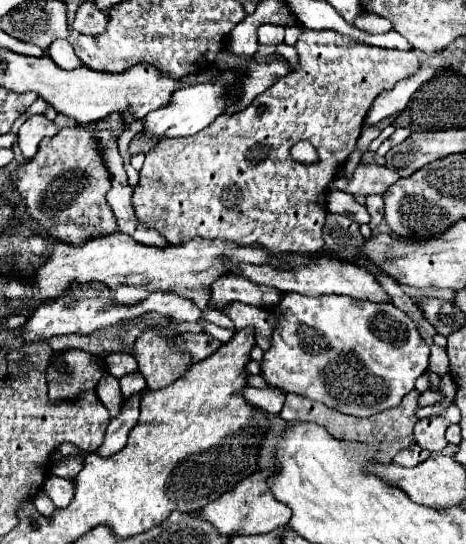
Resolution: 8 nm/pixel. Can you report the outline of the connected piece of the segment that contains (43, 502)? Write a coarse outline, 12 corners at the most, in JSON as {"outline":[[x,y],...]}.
{"outline":[[38,495],[34,505],[40,515],[50,517],[54,503],[46,495]]}

